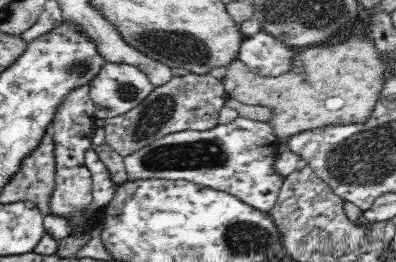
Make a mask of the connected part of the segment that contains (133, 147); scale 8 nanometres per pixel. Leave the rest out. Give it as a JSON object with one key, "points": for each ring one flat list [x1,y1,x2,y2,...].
{"points":[[209,73,173,76,163,86,154,87,153,92,135,108,118,117,104,119,106,144,126,157,166,134,182,130,211,130,219,124,218,112,226,99,223,80]]}

